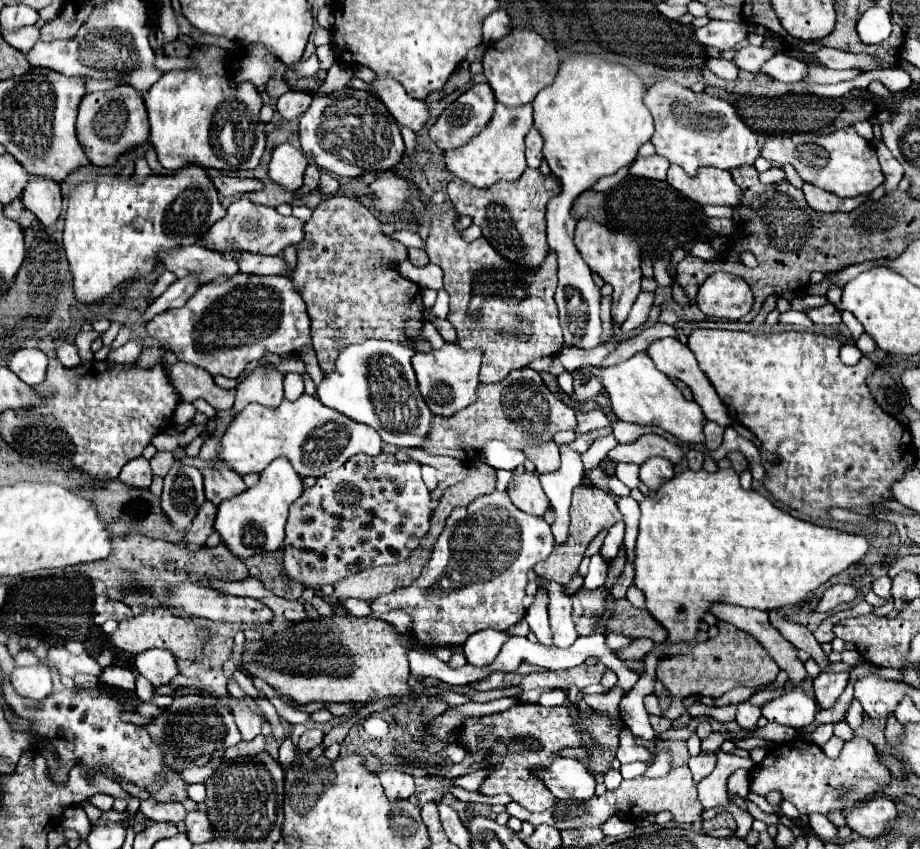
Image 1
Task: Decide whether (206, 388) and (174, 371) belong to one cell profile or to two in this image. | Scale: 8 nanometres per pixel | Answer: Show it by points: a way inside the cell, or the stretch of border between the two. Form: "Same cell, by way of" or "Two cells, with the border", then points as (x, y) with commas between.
Same cell, by way of (190, 382)

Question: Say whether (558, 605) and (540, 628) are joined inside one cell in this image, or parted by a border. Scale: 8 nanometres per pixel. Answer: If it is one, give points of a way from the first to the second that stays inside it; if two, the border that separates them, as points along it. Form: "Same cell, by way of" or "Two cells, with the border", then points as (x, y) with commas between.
Two cells, with the border (547, 582), (546, 589), (548, 590), (548, 615), (554, 645)

